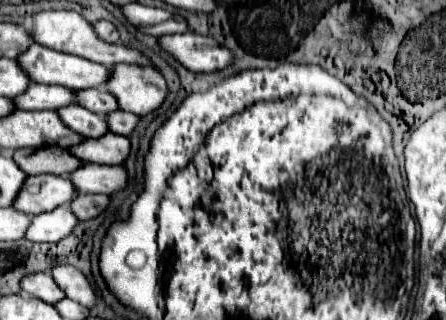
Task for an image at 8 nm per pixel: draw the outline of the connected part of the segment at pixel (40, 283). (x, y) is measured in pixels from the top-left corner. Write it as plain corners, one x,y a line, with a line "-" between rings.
32,272
32,274
22,276
20,290
20,296
26,300
38,298
48,304
56,304
58,300
64,298
64,292
58,288
58,284
52,280
48,272

